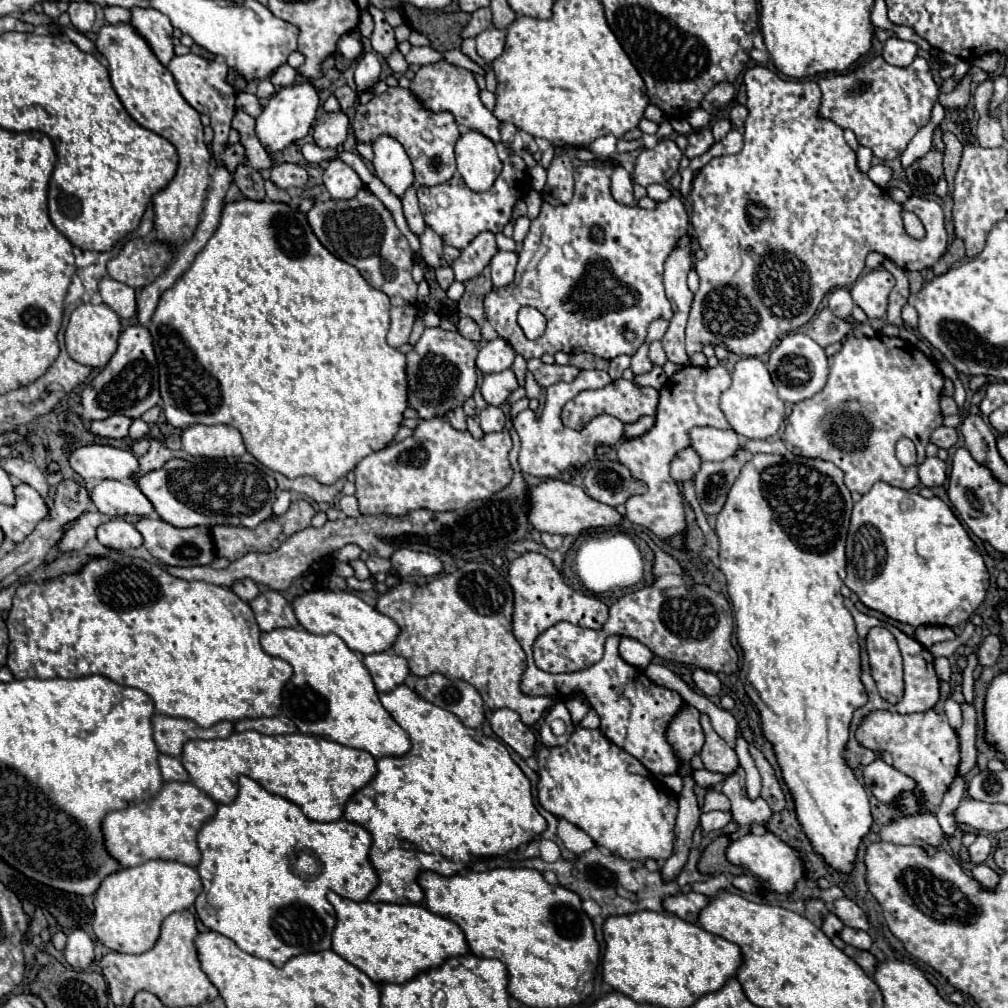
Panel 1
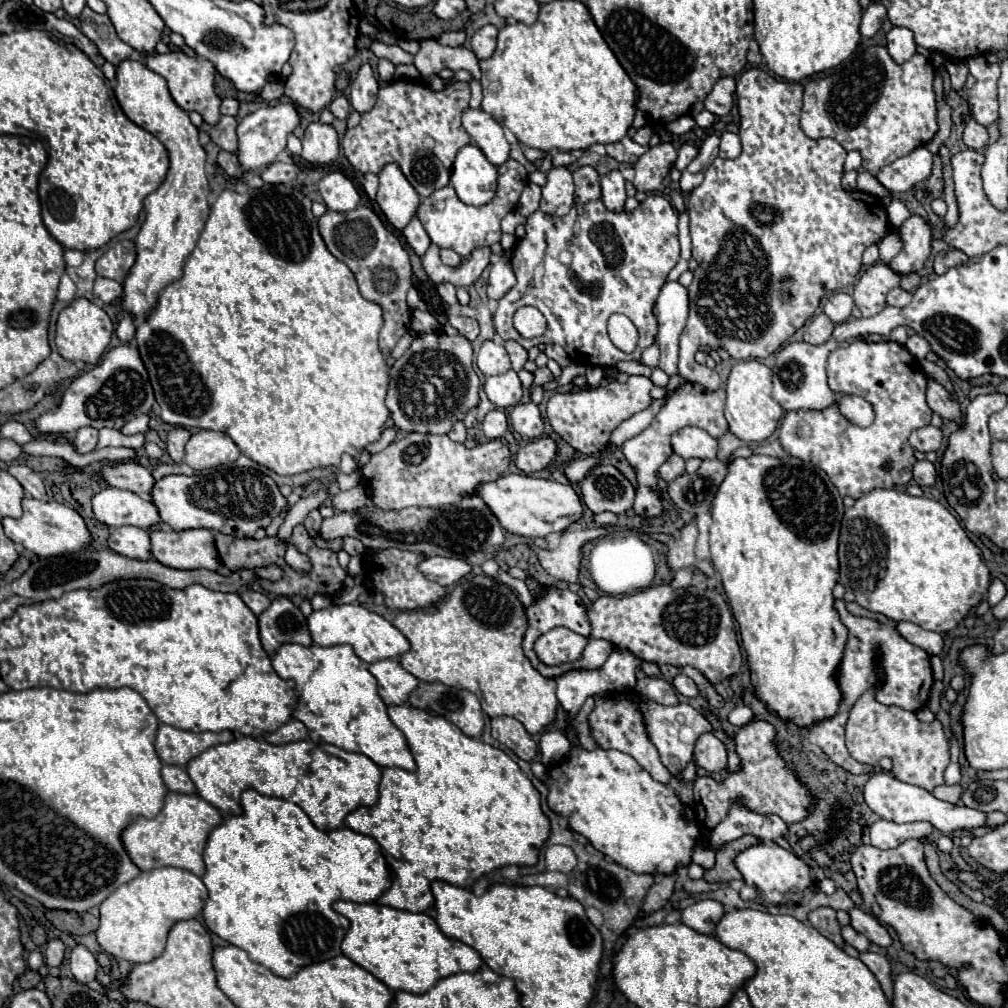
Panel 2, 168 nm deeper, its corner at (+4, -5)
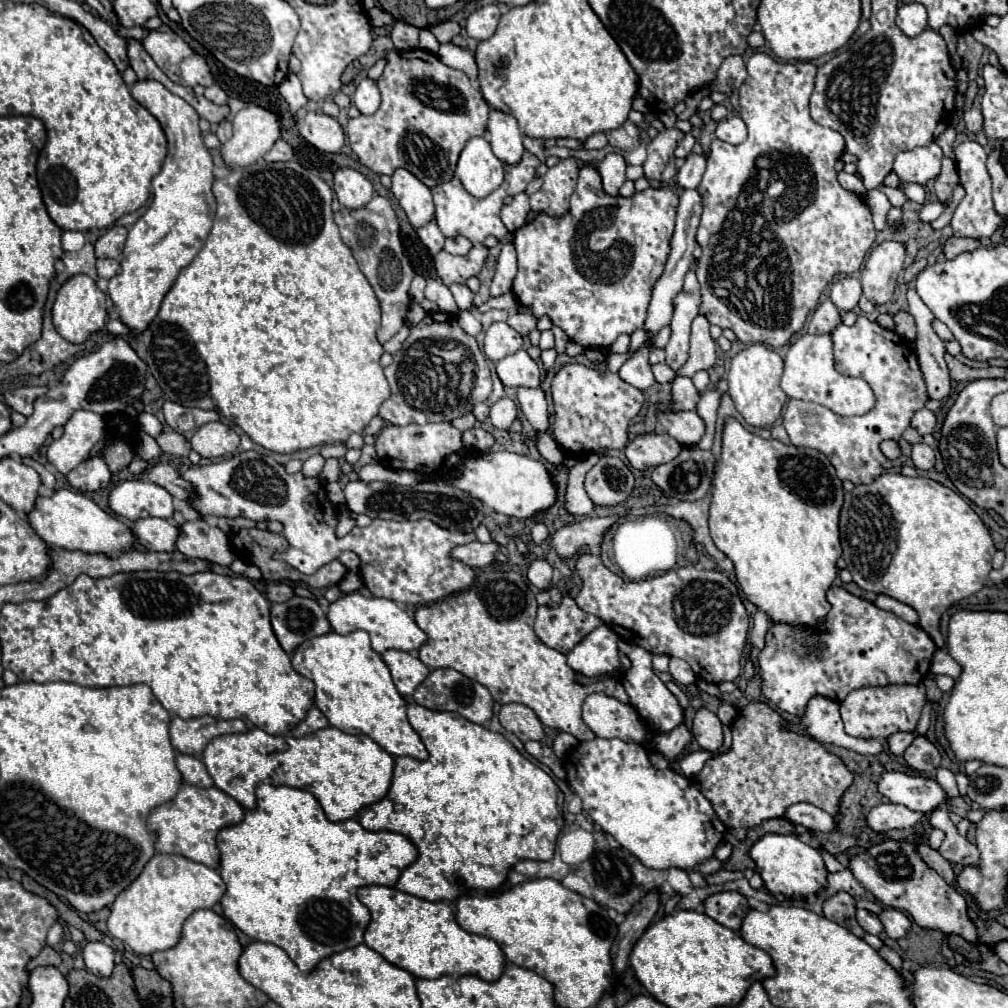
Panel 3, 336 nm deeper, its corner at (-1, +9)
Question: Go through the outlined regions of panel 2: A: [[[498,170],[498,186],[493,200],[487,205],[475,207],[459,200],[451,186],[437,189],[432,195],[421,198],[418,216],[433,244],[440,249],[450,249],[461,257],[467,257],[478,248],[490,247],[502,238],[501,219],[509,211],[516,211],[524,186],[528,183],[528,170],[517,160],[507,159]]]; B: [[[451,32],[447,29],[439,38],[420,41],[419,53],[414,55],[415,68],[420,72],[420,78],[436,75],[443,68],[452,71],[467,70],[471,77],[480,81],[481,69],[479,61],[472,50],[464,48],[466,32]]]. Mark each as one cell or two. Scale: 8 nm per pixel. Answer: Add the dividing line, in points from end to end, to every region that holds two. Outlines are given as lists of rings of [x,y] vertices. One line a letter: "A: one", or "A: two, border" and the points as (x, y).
A: one
B: two, border (436, 41), (449, 46), (462, 45)

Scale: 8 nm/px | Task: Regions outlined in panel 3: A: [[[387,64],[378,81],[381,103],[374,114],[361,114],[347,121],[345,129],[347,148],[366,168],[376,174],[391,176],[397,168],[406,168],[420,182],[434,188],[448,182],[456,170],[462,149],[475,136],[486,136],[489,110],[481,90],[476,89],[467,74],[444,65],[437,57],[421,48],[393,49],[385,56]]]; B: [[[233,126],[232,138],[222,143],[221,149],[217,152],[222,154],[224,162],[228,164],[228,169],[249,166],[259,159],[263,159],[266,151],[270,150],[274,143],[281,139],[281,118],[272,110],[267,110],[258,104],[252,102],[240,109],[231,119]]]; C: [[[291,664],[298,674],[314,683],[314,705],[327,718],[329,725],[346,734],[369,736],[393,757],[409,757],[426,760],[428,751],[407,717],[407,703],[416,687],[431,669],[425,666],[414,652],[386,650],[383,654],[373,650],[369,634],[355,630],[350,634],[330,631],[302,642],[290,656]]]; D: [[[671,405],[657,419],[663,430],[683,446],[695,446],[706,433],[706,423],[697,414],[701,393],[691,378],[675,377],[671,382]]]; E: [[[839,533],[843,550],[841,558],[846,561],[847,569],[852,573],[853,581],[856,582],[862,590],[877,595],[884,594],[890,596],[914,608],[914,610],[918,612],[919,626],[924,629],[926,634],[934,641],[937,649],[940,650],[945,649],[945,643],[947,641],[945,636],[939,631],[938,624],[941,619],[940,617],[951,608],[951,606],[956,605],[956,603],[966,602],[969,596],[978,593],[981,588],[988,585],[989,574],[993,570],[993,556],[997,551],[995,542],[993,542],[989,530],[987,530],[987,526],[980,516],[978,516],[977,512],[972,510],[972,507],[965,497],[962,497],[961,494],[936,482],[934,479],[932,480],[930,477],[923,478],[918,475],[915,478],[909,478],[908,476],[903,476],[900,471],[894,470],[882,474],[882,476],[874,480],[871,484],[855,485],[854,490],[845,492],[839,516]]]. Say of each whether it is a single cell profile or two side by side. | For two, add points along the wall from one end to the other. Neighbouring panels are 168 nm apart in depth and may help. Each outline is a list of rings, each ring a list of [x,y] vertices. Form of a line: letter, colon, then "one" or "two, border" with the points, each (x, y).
A: one
B: one
C: two, border (381, 654), (395, 688), (407, 699)
D: two, border (668, 411), (681, 411), (694, 411)
E: one

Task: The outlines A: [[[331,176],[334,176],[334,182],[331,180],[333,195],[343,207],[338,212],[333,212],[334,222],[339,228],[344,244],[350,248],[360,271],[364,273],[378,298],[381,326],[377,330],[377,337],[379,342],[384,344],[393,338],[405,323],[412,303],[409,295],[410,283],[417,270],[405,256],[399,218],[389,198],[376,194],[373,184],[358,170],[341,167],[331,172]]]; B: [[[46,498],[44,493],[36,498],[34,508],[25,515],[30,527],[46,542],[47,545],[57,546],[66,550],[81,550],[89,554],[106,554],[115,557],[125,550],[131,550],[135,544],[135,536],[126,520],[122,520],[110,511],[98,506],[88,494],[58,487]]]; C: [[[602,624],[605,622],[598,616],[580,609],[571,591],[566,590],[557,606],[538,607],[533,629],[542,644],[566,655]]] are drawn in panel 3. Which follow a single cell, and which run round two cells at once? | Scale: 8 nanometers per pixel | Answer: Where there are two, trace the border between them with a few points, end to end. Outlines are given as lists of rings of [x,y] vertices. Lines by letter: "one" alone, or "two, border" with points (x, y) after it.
A: two, border (375, 193), (360, 208), (351, 209), (343, 207)
B: one
C: one

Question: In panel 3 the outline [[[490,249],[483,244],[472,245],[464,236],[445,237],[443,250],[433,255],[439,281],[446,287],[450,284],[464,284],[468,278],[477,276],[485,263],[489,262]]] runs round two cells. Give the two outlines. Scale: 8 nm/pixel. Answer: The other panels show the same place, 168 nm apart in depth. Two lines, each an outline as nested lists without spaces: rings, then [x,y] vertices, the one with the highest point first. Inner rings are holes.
[[[456,236],[453,238],[445,237],[445,245],[443,250],[449,254],[466,255],[473,248],[472,242],[464,236]]]
[[[483,244],[473,246],[466,255],[449,254],[446,250],[440,250],[433,255],[433,261],[439,281],[446,287],[450,284],[464,284],[468,278],[477,276],[485,263],[489,262],[490,249]]]

